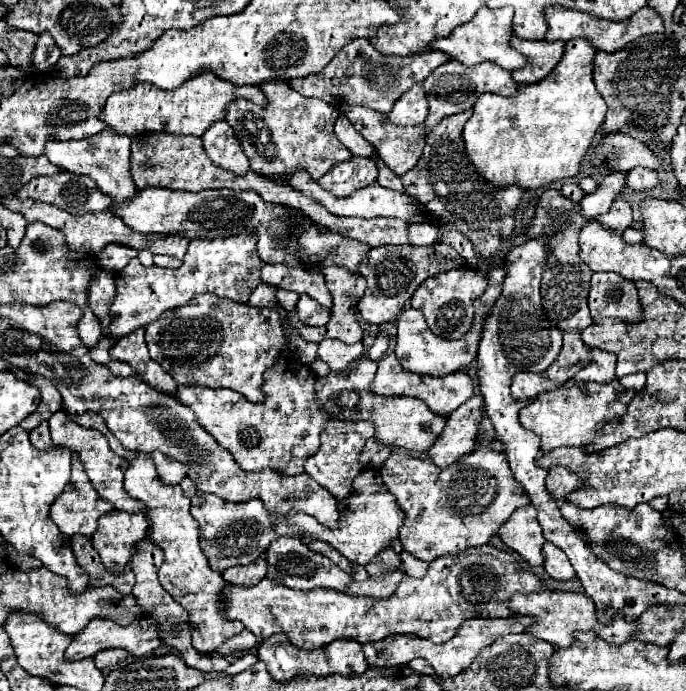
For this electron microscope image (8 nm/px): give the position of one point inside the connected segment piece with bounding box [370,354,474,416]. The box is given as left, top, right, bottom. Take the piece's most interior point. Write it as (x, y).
(443, 394)

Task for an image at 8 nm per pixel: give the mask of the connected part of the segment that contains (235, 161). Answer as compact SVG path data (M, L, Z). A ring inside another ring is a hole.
M224 120L212 124L212 126L204 132L202 140L204 140L204 148L206 148L208 158L210 158L216 166L234 172L236 176L244 176L244 174L250 170L248 158L246 158L246 154L242 152L240 142L238 142L238 138L234 136L234 130L232 130Z

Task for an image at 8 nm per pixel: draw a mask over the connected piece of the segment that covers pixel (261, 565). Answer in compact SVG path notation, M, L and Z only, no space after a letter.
M258 558L258 560L254 560L248 566L232 566L232 568L224 570L222 578L228 584L254 586L254 584L258 584L266 576L266 568L268 568L268 562L264 558Z

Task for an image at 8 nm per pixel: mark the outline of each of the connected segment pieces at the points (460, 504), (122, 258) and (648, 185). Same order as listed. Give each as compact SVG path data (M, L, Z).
M488 446L476 448L474 452L462 456L448 468L438 468L424 458L408 458L408 454L404 452L392 452L378 472L386 488L396 496L398 508L406 516L400 528L400 542L404 550L424 562L432 562L446 554L460 554L468 546L488 544L490 538L500 530L500 526L510 518L510 514L516 508L528 504L528 496L514 480L506 456L494 452Z
M108 244L106 250L102 250L98 254L98 266L104 270L116 270L120 272L132 258L138 256L138 250L130 248L130 246L122 246L122 244Z
M634 168L626 172L626 186L632 190L652 190L658 186L658 174L648 168Z

